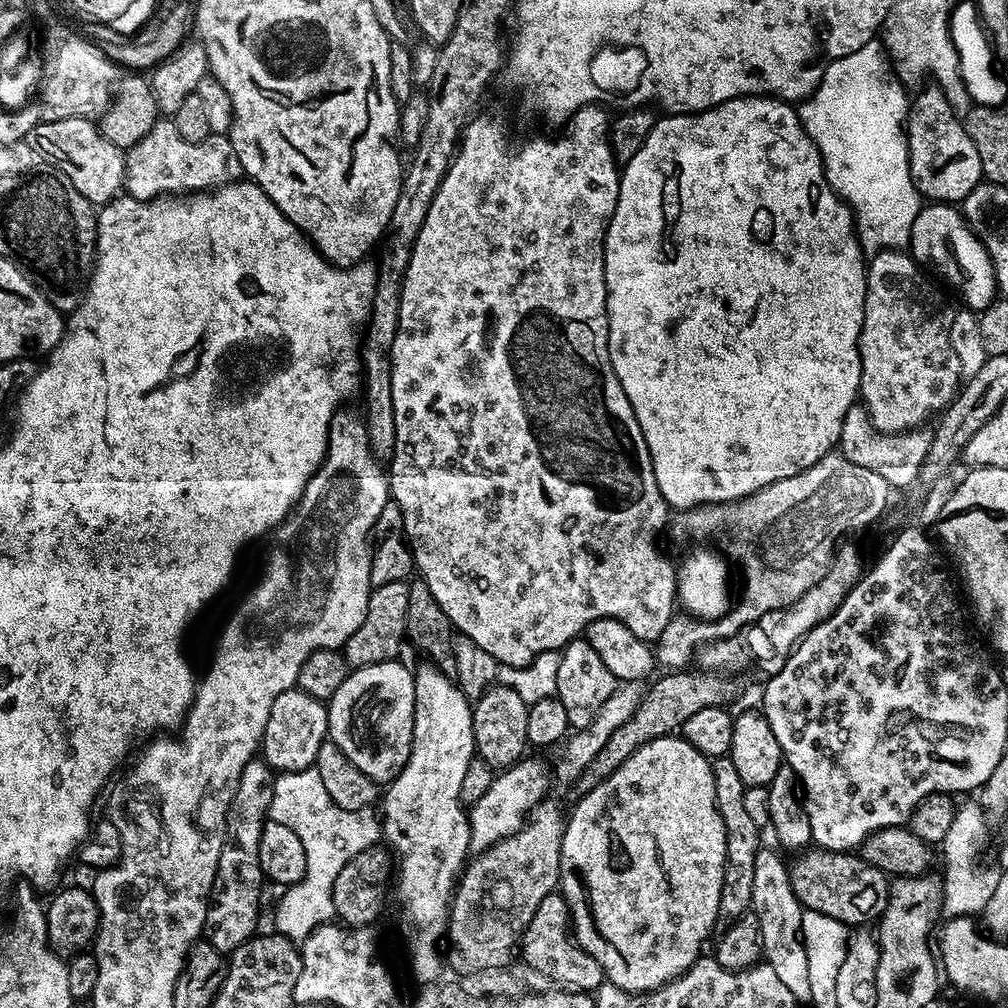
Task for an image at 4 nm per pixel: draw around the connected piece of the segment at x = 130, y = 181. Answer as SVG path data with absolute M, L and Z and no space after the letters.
M170 118L157 119L155 126L123 155L123 191L135 200L211 190L244 176L244 167L238 162L238 154L234 154L227 135L209 134L202 142L186 142Z

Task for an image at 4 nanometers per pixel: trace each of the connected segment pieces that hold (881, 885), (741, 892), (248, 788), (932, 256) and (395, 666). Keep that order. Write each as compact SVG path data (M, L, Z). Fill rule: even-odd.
M809 847L807 851L796 861L790 864L792 888L794 894L800 900L803 907L809 912L826 914L838 922L849 926L868 926L868 923L879 921L880 916L886 910L890 895L890 880L880 868L875 868L870 862L866 862L859 854L846 852L828 852L824 848Z
M731 756L715 757L712 760L712 773L718 810L726 826L726 862L724 863L718 920L721 925L727 926L733 924L740 916L749 915L752 907L754 858L757 857L762 847L762 841L760 841L762 828L750 819L750 813L746 810L746 794L744 793L746 786L742 778L738 778L738 770L734 770Z
M252 759L238 778L238 790L228 811L228 823L224 825L222 858L218 858L214 886L208 896L203 935L225 954L230 954L258 932L256 919L260 916L260 883L266 880L258 862L258 841L262 838L262 826L269 819L273 779L273 769L263 759Z
M932 202L921 207L918 218L914 218L914 230L908 242L912 259L925 269L933 268L938 275L949 280L960 291L969 309L989 308L997 299L996 271L992 269L984 243L973 234L959 207L948 202Z
M399 659L383 660L349 671L342 686L338 686L332 699L327 701L330 739L362 774L380 786L387 786L396 779L412 753L414 672L400 663Z

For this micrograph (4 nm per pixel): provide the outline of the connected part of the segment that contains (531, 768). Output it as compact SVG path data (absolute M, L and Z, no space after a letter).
M521 758L512 767L503 769L493 779L490 790L486 790L486 794L482 794L482 798L478 798L478 802L471 805L468 812L468 825L470 826L470 838L472 839L468 846L469 853L482 853L490 846L500 842L502 838L510 838L510 834L514 834L517 830L524 827L530 813L535 809L537 804L545 799L546 793L544 791L548 788L548 776L550 780L549 765L547 768L540 760L528 759Z

